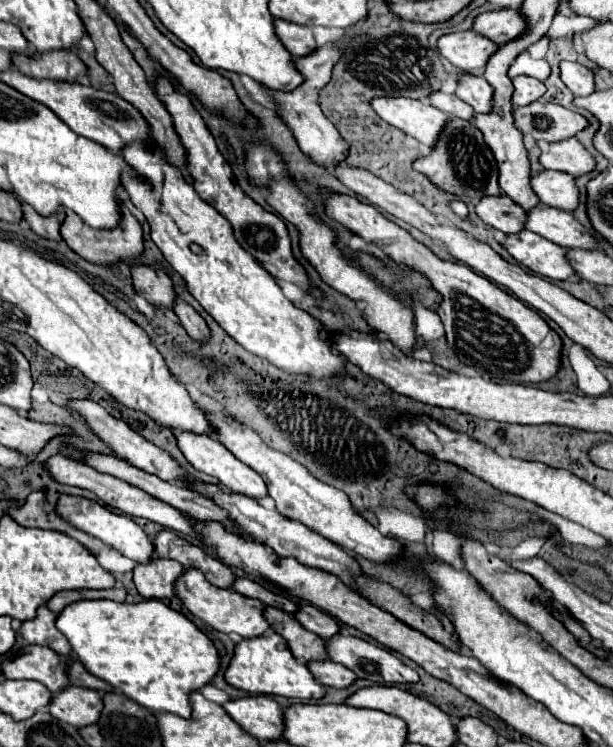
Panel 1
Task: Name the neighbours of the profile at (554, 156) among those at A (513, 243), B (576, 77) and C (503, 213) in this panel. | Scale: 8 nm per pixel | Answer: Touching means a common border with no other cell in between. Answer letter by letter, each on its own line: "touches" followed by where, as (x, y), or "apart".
A: apart
B: apart
C: apart

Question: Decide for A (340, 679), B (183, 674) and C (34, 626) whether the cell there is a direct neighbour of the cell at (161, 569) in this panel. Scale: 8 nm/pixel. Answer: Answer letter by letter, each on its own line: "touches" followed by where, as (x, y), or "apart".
A: apart
B: touches (152, 598)
C: apart

